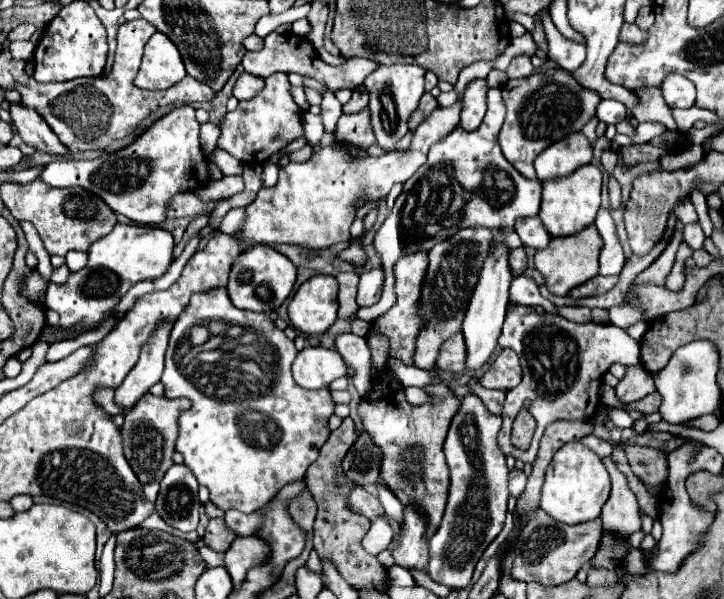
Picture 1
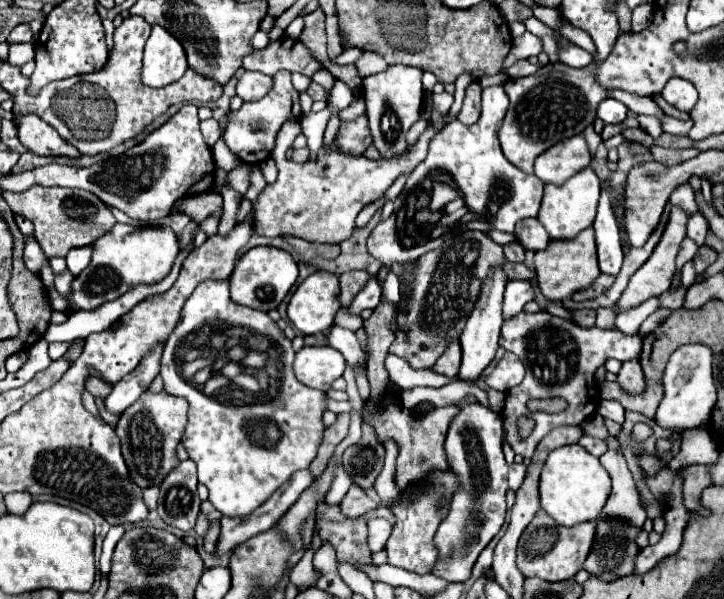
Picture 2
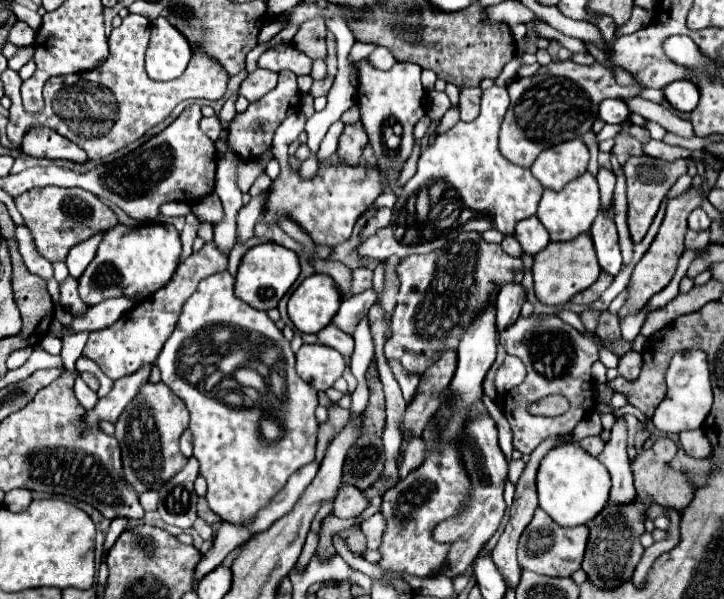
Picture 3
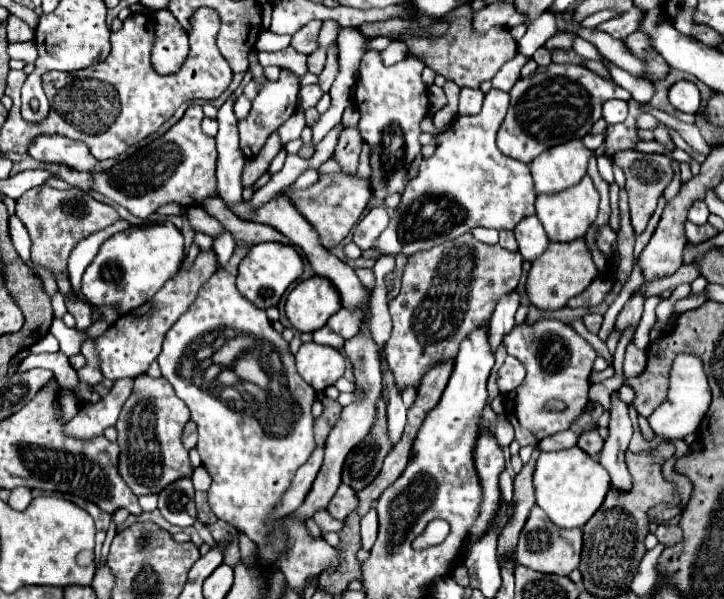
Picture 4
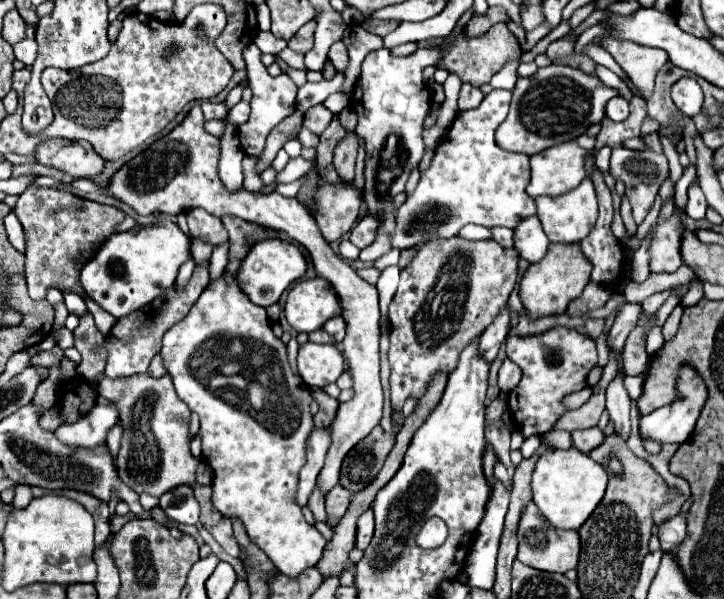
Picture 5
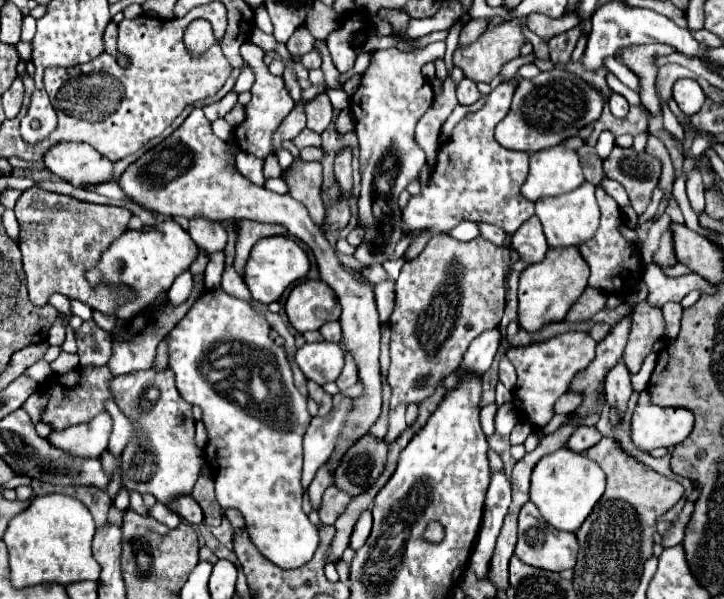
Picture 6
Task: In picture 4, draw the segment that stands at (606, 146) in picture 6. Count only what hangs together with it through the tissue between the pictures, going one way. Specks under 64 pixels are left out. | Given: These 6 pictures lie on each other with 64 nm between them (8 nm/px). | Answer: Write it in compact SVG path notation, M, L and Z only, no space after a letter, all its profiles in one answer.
M598 156L598 170L600 170L600 176L606 184L614 184L614 174L612 174L612 162L608 156Z

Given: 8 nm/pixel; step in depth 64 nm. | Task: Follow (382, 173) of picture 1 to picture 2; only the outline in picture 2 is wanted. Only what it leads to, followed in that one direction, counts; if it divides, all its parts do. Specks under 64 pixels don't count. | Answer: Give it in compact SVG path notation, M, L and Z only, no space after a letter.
M448 116L440 120L440 126L430 120L418 142L408 152L404 152L404 156L392 156L392 160L368 160L364 156L348 156L338 150L328 150L320 152L316 160L296 164L286 160L286 152L302 130L299 120L287 121L278 134L276 148L272 152L272 158L278 166L278 180L268 184L252 204L254 234L268 238L294 236L318 244L340 244L342 240L348 240L354 232L354 220L360 210L366 204L382 198L398 176L410 174L426 158L430 140L448 122Z

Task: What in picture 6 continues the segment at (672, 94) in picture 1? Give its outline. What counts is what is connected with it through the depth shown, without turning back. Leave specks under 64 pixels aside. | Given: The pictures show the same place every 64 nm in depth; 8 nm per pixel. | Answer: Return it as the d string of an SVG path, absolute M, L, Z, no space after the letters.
M682 78L682 80L678 80L674 84L674 100L676 100L678 108L684 114L692 116L702 108L706 96L704 96L704 92L702 92L702 88L700 88L700 84L696 80Z

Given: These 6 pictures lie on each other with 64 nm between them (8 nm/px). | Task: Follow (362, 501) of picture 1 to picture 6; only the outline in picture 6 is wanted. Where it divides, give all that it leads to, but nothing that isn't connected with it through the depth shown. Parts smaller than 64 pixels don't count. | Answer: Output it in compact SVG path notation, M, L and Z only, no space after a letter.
M334 484L324 492L324 498L322 498L322 508L320 508L320 520L322 524L328 524L332 526L336 522L336 518L346 510L350 502L350 496L346 492L340 492Z

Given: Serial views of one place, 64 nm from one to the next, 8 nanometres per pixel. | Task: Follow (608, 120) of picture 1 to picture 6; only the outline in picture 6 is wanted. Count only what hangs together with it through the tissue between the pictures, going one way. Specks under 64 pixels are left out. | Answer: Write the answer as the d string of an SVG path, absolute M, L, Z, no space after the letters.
M612 94L612 96L610 96L608 108L610 108L612 116L616 116L616 118L624 118L624 116L628 114L628 102L626 102L626 98L620 96L620 94Z

